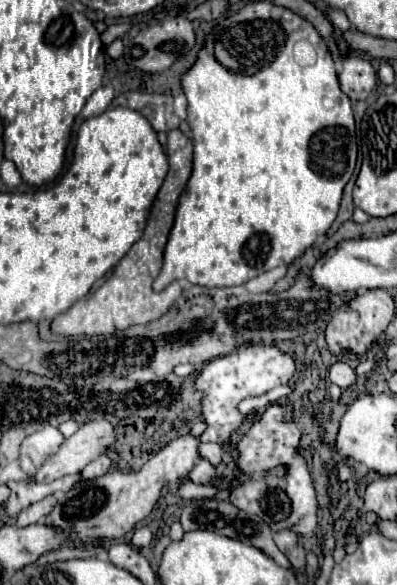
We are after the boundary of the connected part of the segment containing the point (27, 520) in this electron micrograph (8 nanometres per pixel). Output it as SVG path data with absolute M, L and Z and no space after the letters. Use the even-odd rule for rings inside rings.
M47 496L35 504L31 504L29 508L25 508L19 516L17 516L17 526L23 528L23 526L31 526L31 524L39 524L45 520L45 516L53 510L53 506L57 504L57 498L55 496Z

